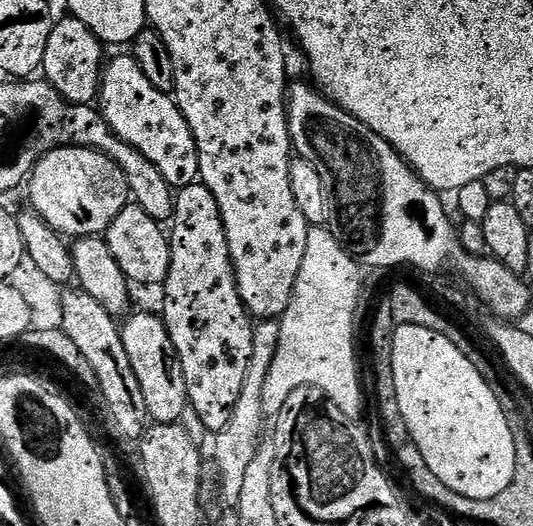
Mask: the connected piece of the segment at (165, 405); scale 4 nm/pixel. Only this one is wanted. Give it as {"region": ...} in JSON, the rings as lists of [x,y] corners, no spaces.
{"region":[[[136,312],[128,321],[123,321],[122,331],[126,350],[138,370],[142,381],[142,392],[146,394],[146,406],[153,421],[157,423],[175,423],[180,415],[189,411],[186,374],[180,351],[168,333],[168,326],[159,315],[152,312]]]}

